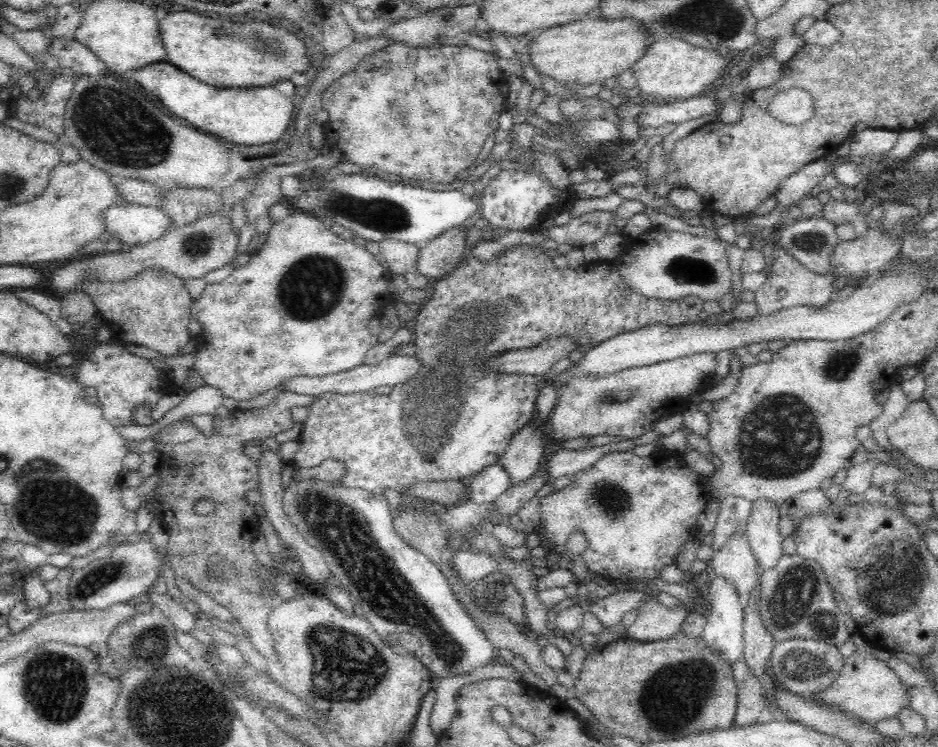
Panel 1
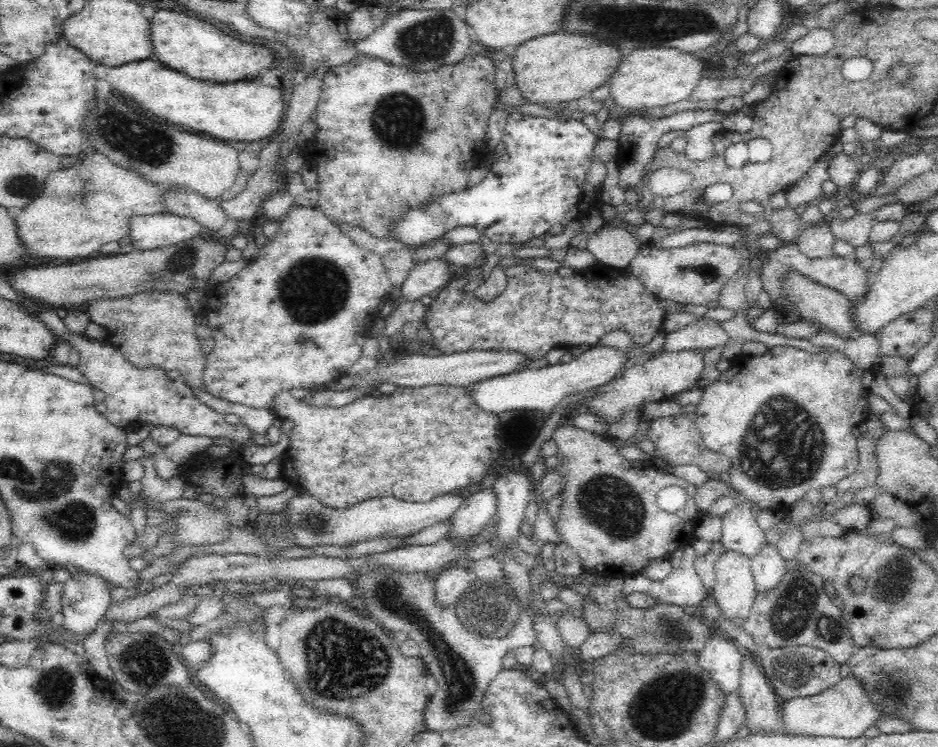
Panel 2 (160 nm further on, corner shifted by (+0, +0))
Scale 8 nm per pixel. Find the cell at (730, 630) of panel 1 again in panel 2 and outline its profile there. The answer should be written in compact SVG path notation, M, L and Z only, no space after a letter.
M710 635L704 650L697 656L697 664L702 671L708 671L727 697L738 692L743 657L742 648L736 647L728 636Z

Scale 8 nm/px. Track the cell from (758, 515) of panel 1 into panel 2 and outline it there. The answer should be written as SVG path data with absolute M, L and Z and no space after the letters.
M766 546L751 558L751 571L757 596L774 590L785 575L786 561L774 546Z

